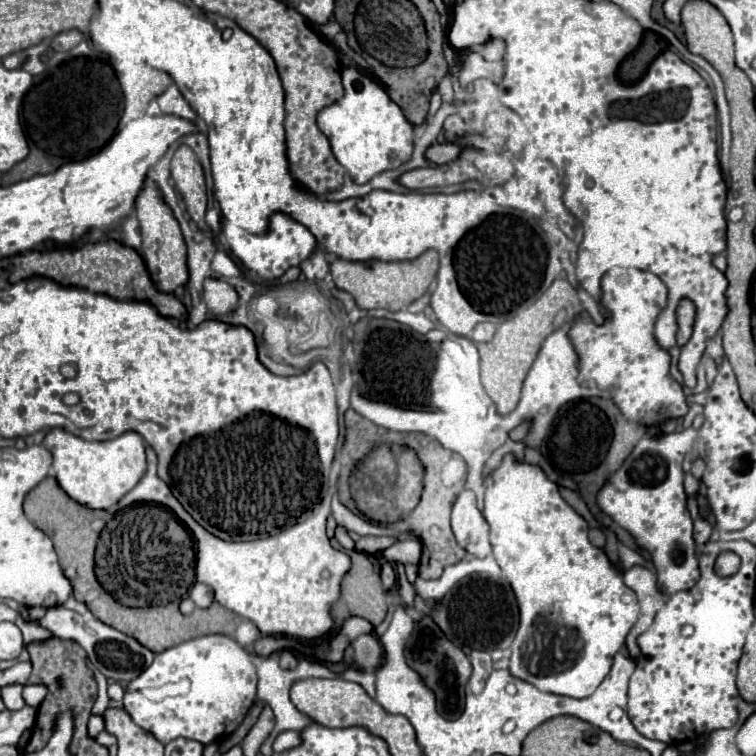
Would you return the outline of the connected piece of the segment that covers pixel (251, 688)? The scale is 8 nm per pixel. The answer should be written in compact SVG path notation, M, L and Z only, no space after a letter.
M210 634L182 642L164 652L154 653L152 666L126 686L124 710L140 728L150 732L162 744L168 744L170 740L180 736L198 740L202 744L210 744L216 738L234 732L244 720L254 700L256 700L256 668L250 662L250 654L236 640L222 634Z

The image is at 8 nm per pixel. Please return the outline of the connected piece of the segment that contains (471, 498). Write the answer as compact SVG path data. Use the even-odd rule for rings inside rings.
M472 490L460 492L452 510L452 530L456 542L468 552L478 558L490 554L488 542L488 522L478 510L476 496Z

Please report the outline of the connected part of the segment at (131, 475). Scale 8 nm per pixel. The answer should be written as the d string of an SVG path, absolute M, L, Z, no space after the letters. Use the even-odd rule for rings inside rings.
M52 428L44 438L44 446L50 450L53 458L48 476L52 476L70 498L90 508L106 510L116 504L138 484L148 467L142 436L136 432L126 432L112 440L90 442L62 428Z

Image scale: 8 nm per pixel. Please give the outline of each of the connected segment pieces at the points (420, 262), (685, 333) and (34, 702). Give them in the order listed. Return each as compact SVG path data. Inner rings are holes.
M426 250L412 262L348 262L336 258L332 262L332 278L340 290L346 290L354 296L356 304L364 310L384 308L384 310L402 310L416 298L420 298L432 284L438 272L438 252Z
M682 298L678 308L676 308L676 318L678 318L678 344L686 344L692 336L694 328L694 316L696 316L696 306L688 298Z
M24 686L24 692L22 692L22 696L24 696L24 700L26 700L26 704L28 706L32 706L32 708L38 708L40 706L40 702L44 700L44 696L46 696L46 688L44 686Z

